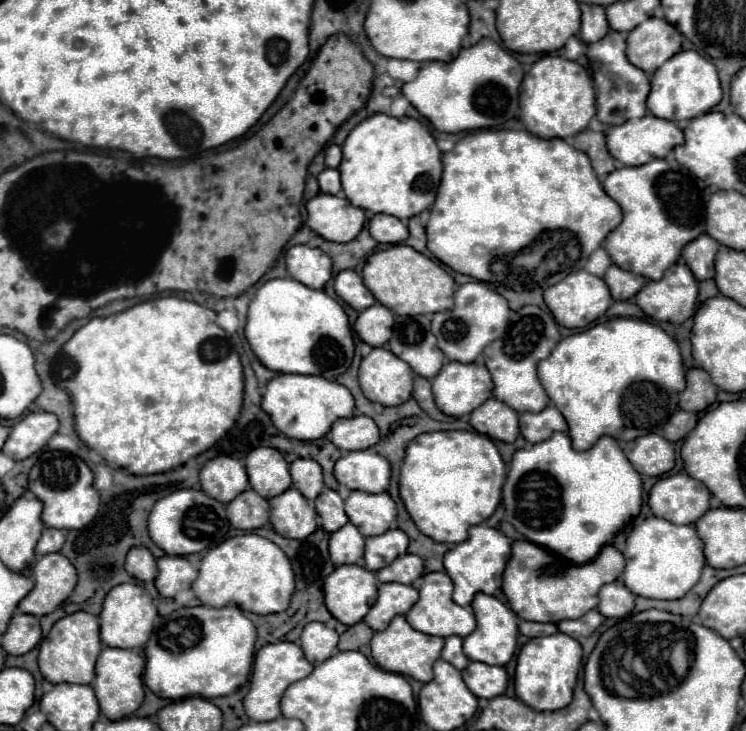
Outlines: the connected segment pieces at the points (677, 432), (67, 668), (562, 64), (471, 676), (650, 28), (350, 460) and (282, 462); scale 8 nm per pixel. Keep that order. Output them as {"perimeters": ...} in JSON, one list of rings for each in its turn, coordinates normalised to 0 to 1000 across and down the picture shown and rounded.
{"perimeters":[[[[906,562],[906,568],[901,568],[901,573],[895,573],[895,579],[890,581],[890,598],[895,603],[912,603],[917,601],[936,579],[936,568],[933,565],[922,565],[922,562]]],[[[102,836],[97,841],[83,844],[80,850],[75,850],[70,863],[56,874],[54,896],[51,896],[54,921],[67,934],[113,934],[113,937],[118,937],[126,929],[126,912],[129,912],[134,888],[137,888],[137,880],[134,880],[131,844],[121,841],[115,836]]],[[[729,75],[705,100],[697,119],[697,166],[710,182],[727,190],[756,190],[786,176],[796,157],[799,122],[788,97],[772,83],[756,81],[751,75]]],[[[633,904],[625,915],[619,915],[619,929],[638,953],[649,956],[673,951],[681,937],[681,923],[676,912],[660,912],[638,904]]],[[[871,23],[842,48],[842,83],[866,100],[877,100],[914,64],[914,48],[893,26]]],[[[469,617],[450,631],[448,653],[466,669],[512,674],[523,661],[523,633],[507,620]]],[[[343,611],[330,622],[327,633],[338,669],[346,677],[354,677],[354,683],[365,683],[389,669],[391,655],[386,647],[386,633],[373,614]]]]}

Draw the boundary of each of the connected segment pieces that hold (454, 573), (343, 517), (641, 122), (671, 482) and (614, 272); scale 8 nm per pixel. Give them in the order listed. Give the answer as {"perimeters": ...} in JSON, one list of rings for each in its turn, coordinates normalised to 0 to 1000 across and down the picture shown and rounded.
{"perimeters":[[[[638,718],[627,726],[627,737],[622,743],[609,746],[595,759],[595,778],[603,787],[609,798],[609,825],[627,830],[638,811],[654,811],[662,814],[673,800],[673,784],[684,765],[684,737],[662,721],[654,718]]],[[[440,666],[424,680],[424,699],[432,713],[432,724],[445,729],[466,715],[466,705],[461,702],[461,685],[456,677]]],[[[869,155],[858,163],[842,163],[834,171],[818,174],[812,190],[815,190],[815,207],[826,220],[831,220],[834,226],[863,226],[877,215],[893,215],[906,198],[914,198],[917,182],[906,168],[882,163]]],[[[920,647],[887,653],[869,674],[869,694],[879,707],[906,718],[925,718],[952,694],[952,672]]],[[[820,363],[810,376],[812,390],[818,393],[818,401],[823,409],[847,409],[853,398],[863,390],[861,376],[847,376],[847,371],[836,371],[826,363]]]]}

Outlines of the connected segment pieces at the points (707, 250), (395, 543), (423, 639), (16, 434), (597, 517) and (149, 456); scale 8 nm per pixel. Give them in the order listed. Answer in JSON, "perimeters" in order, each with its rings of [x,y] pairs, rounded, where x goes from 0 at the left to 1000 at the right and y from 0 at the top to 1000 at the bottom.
{"perimeters":[[[[941,319],[936,327],[922,332],[914,343],[914,354],[925,365],[925,371],[933,376],[936,384],[946,384],[957,379],[957,349],[962,346],[962,332]]],[[[525,724],[504,735],[491,735],[491,754],[488,754],[491,776],[496,781],[509,781],[520,770],[525,770],[525,765],[542,759],[544,748],[547,748],[547,735],[536,724]]],[[[534,841],[525,847],[525,852],[515,860],[501,866],[499,877],[499,902],[504,904],[507,912],[525,918],[525,921],[536,921],[536,923],[547,923],[558,932],[574,934],[582,929],[579,921],[579,907],[590,899],[590,891],[595,885],[595,874],[592,871],[579,871],[579,869],[568,869],[558,860],[552,860],[552,855],[544,850],[542,841]]],[[[38,565],[13,590],[3,620],[19,631],[29,631],[54,617],[64,601],[78,590],[78,573],[70,565]]],[[[745,592],[710,614],[694,614],[689,620],[673,669],[673,688],[678,710],[697,732],[702,732],[702,737],[745,754],[767,770],[788,770],[810,746],[820,743],[828,726],[842,721],[855,707],[861,694],[861,655],[847,633],[842,633],[826,601],[807,598],[794,614],[769,617],[764,598],[759,592]]],[[[209,406],[193,415],[185,415],[169,425],[145,431],[145,434],[126,434],[113,447],[107,447],[94,466],[88,466],[80,477],[80,483],[70,494],[67,516],[72,527],[83,529],[88,538],[94,538],[99,551],[99,584],[105,598],[115,606],[115,611],[126,614],[139,631],[145,631],[147,639],[164,639],[172,642],[177,650],[204,650],[204,647],[220,647],[228,642],[236,642],[247,636],[252,628],[279,617],[292,601],[298,601],[311,581],[319,573],[322,557],[324,557],[324,532],[327,532],[327,510],[322,499],[322,488],[314,480],[308,461],[303,464],[303,453],[290,445],[290,428],[279,420],[271,420],[260,412],[241,409],[241,406]]]]}

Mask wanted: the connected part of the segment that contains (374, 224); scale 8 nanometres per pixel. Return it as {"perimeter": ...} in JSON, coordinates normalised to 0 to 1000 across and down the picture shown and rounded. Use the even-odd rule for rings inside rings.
{"perimeter":[[[501,294],[493,305],[493,313],[507,332],[539,332],[547,327],[544,305],[525,294]]]}

